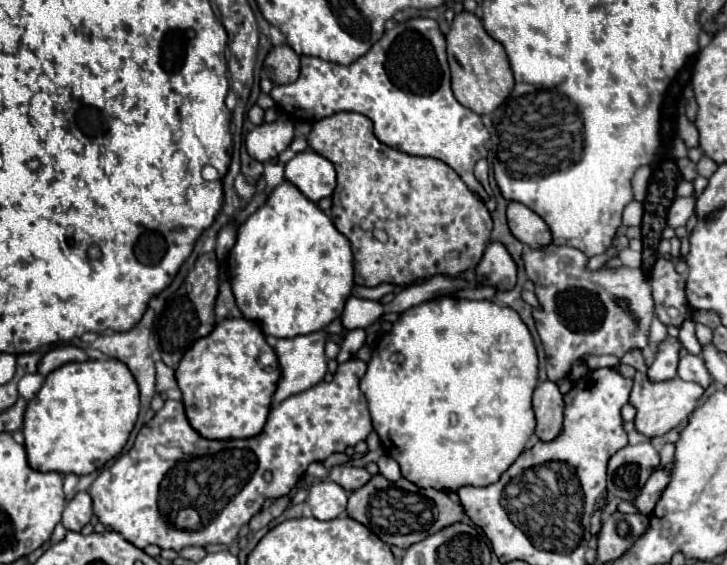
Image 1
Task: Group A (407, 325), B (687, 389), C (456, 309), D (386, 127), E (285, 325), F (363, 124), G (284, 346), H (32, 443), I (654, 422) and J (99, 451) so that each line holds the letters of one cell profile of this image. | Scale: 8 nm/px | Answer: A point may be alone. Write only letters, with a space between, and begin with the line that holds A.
A C
B I
D
E
F
G
H J

